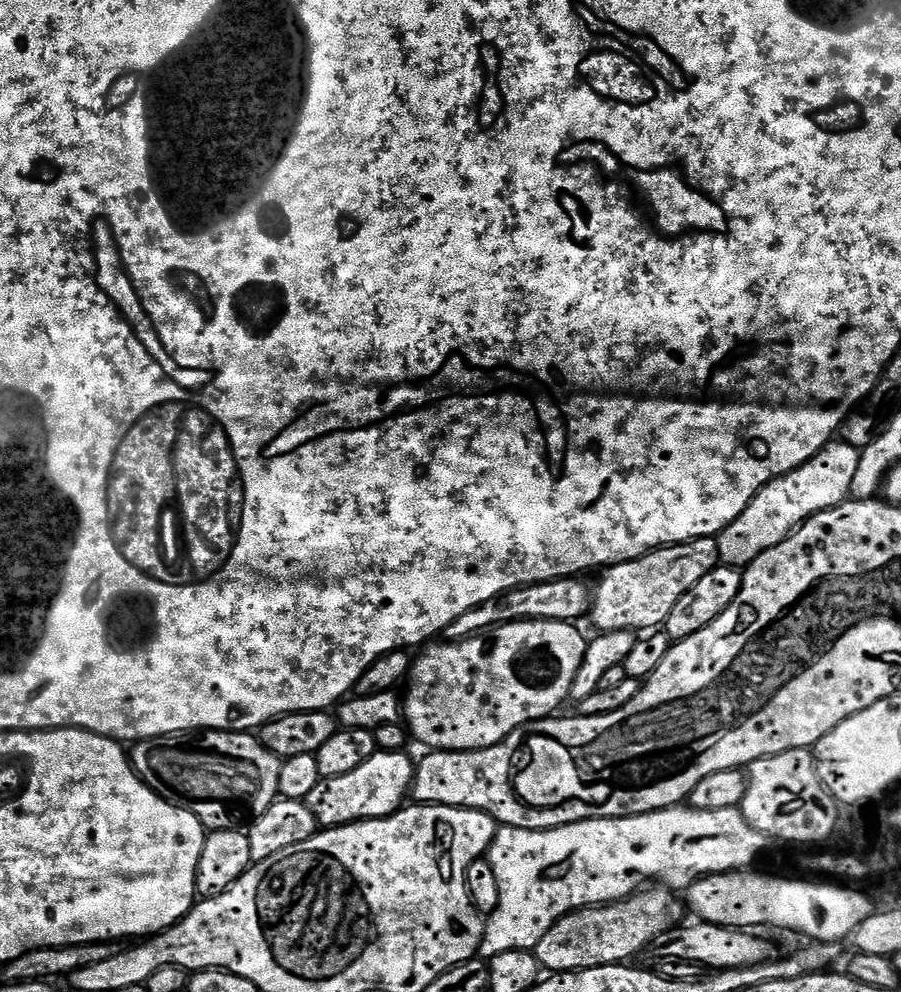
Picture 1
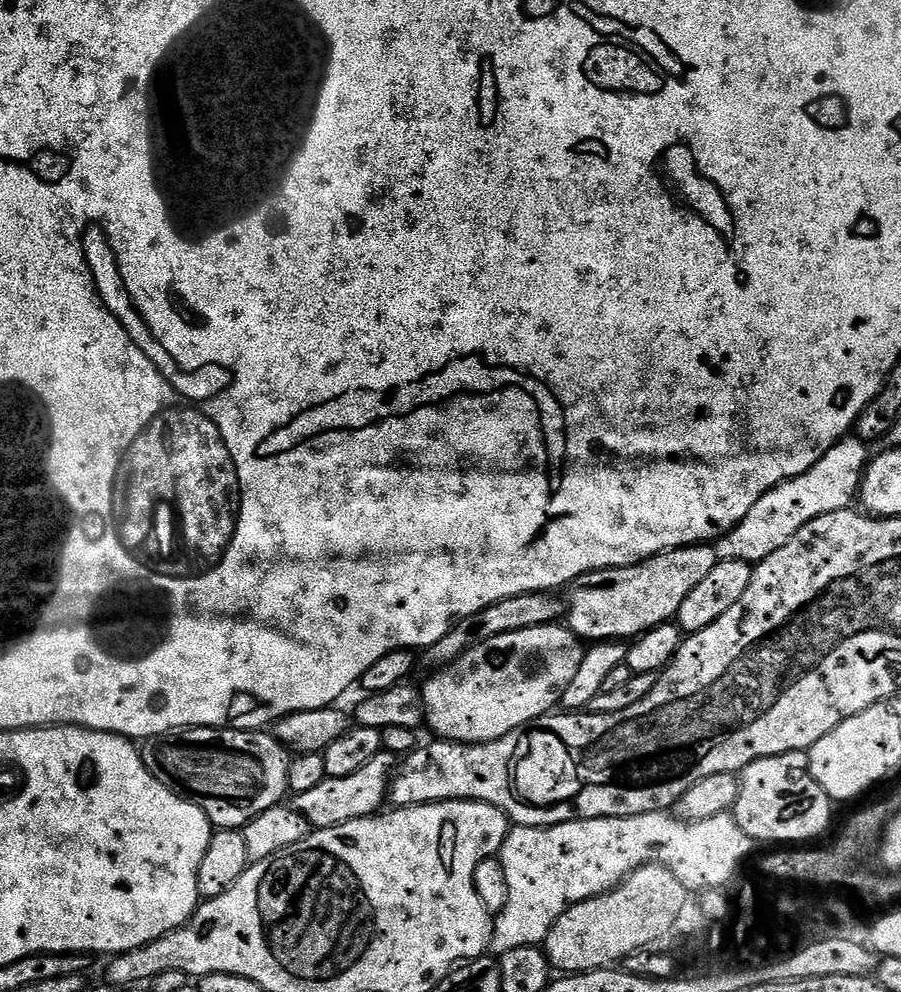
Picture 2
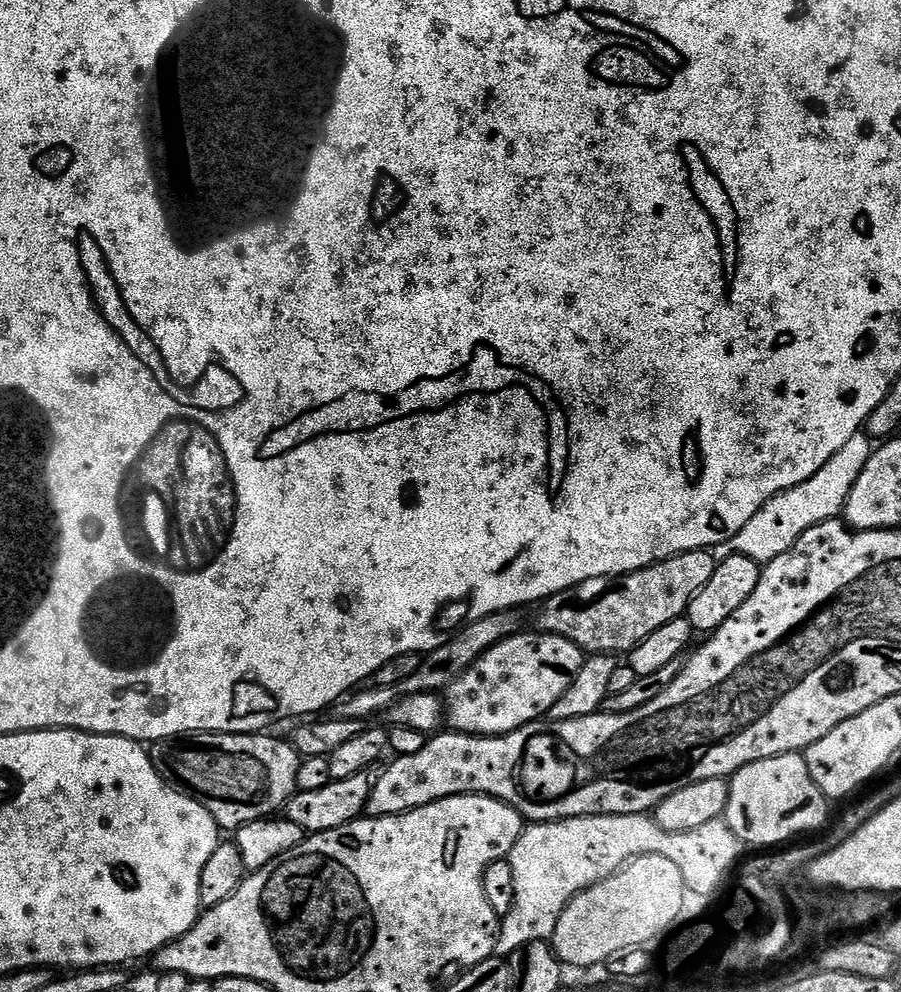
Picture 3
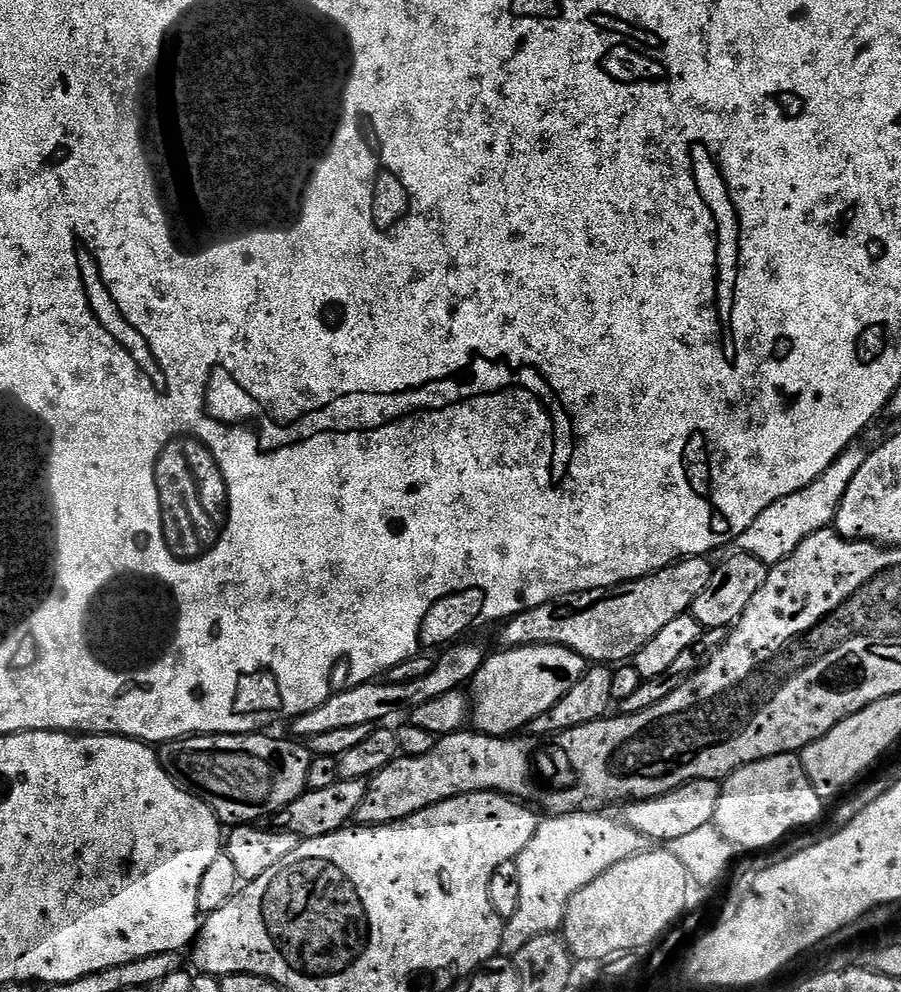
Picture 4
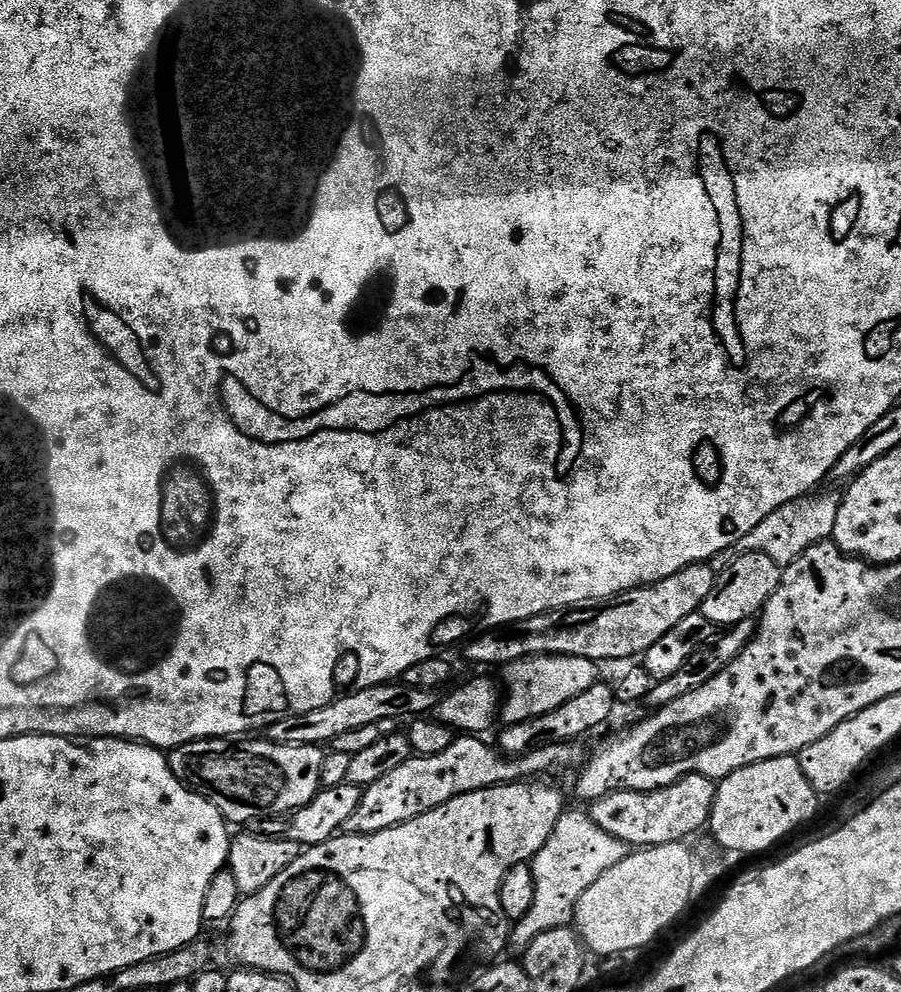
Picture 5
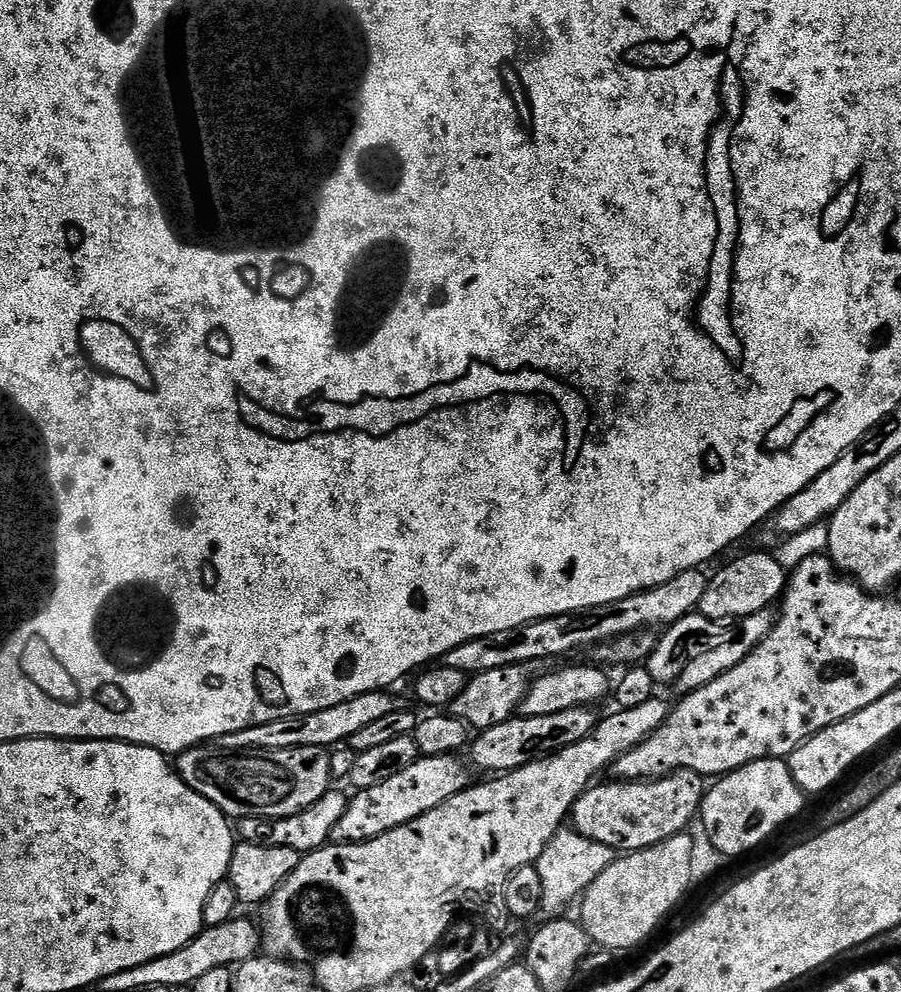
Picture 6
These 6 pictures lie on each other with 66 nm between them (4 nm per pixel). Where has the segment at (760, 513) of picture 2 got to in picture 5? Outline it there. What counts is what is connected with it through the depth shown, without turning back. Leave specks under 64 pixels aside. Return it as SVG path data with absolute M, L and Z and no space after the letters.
M824 492L821 496L816 495L809 494L791 500L786 506L774 510L774 514L762 518L762 522L758 522L758 526L754 526L754 530L750 530L750 534L740 540L739 551L766 554L774 558L776 564L787 566L793 564L806 550L810 550L810 546L831 540L834 521L838 519L841 493Z

